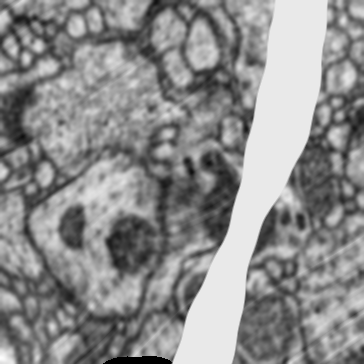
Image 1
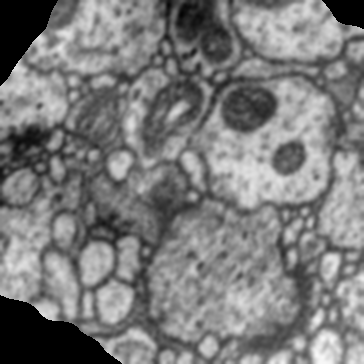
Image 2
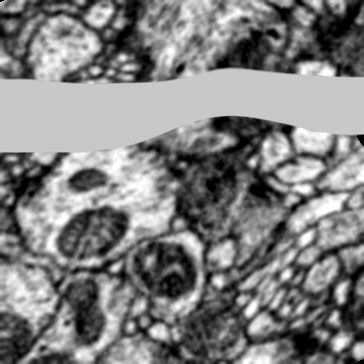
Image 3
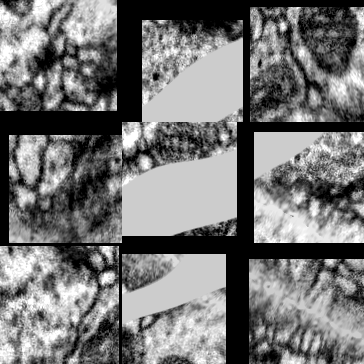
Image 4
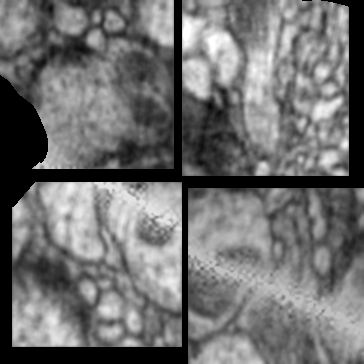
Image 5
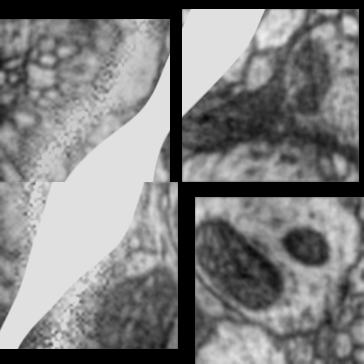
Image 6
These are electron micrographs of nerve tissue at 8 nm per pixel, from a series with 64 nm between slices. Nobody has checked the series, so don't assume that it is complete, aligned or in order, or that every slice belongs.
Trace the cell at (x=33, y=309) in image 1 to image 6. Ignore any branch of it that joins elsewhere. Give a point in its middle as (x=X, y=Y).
(x=363, y=332)

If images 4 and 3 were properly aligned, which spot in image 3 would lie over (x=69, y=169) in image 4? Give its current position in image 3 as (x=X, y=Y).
(x=264, y=133)

